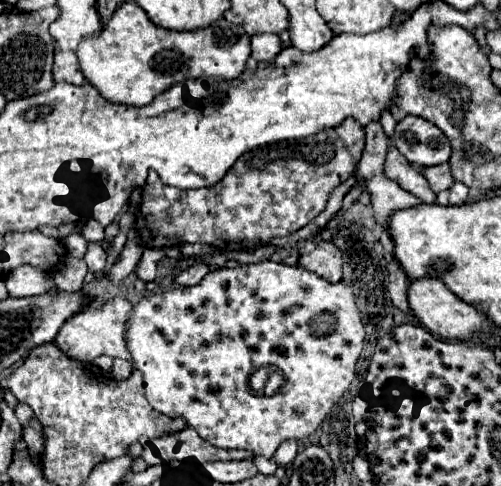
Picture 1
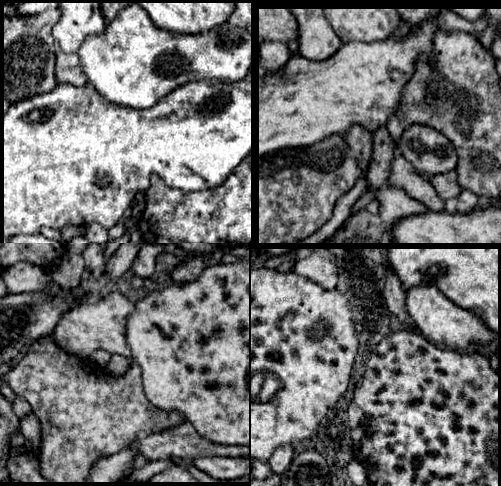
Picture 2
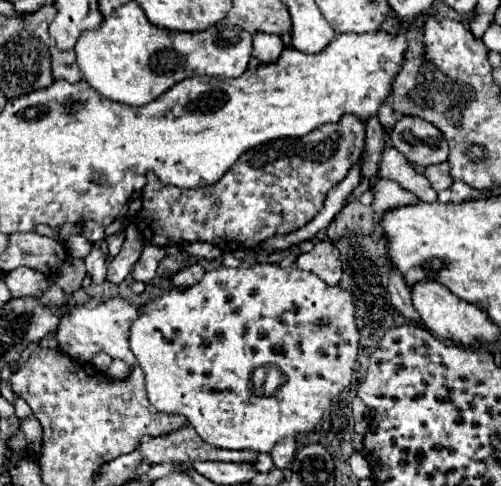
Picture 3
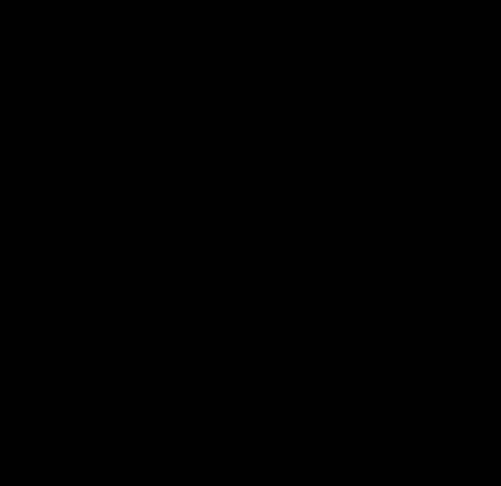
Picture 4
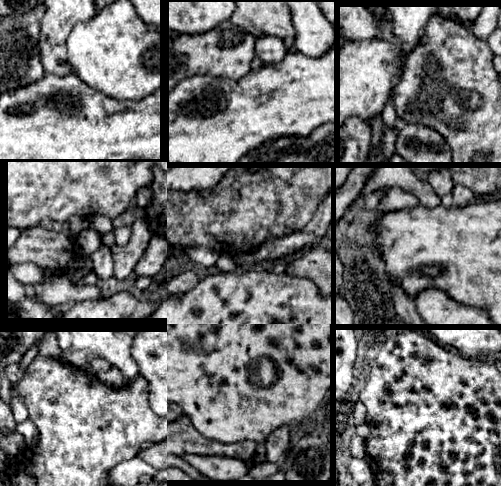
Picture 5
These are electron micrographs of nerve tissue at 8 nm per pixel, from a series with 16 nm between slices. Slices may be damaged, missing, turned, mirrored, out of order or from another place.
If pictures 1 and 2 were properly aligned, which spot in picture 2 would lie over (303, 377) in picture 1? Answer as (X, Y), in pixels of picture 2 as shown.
(299, 383)

